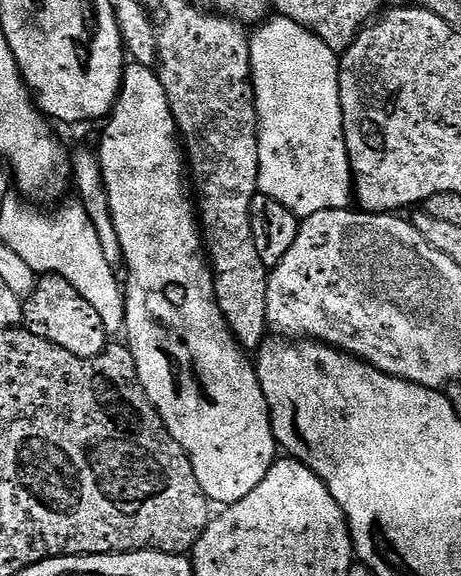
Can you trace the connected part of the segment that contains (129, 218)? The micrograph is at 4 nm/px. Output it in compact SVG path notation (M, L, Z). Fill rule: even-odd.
M127 64L122 76L122 91L118 94L118 102L114 105L114 111L108 118L110 126L102 137L102 147L97 148L98 162L102 165L102 178L106 184L106 194L110 199L110 209L113 211L113 219L117 223L117 234L121 237L123 256L126 268L130 271L130 278L125 278L124 292L126 295L126 328L125 340L128 348L136 359L138 378L148 395L148 399L158 408L162 422L168 427L168 431L184 447L186 454L190 456L192 471L196 471L196 479L200 479L200 487L204 495L211 503L218 507L234 505L248 491L252 491L268 475L276 460L274 452L280 449L276 440L276 427L270 422L270 408L266 402L264 391L260 387L258 371L253 360L248 358L247 350L239 345L234 338L233 331L228 327L224 315L220 311L220 303L216 299L216 287L214 286L214 271L208 260L207 250L204 248L204 234L200 228L200 213L196 208L195 198L192 196L192 185L188 180L188 158L184 152L184 142L178 131L178 124L172 115L172 107L168 103L168 95L160 83L157 72L143 65Z

